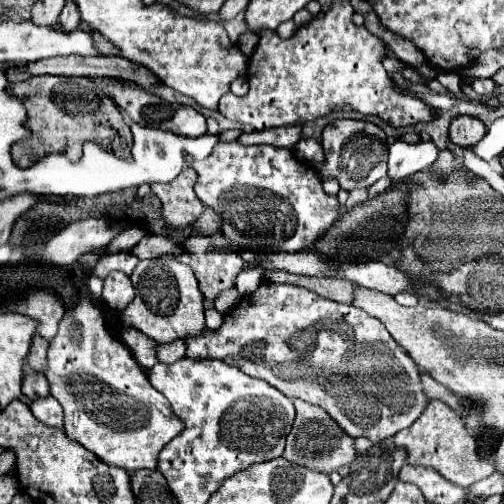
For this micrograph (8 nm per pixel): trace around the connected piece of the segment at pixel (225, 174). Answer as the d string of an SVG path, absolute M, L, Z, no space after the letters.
M218 141L214 151L202 161L188 161L188 165L198 173L196 195L206 205L212 207L222 219L222 231L230 245L248 249L252 253L276 253L276 251L302 251L312 249L314 241L324 235L330 225L338 219L338 199L324 193L320 177L312 165L302 165L292 149L278 149L272 145L252 145L244 147L238 141L222 143Z

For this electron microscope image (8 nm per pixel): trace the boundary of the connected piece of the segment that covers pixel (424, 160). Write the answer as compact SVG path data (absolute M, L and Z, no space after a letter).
M402 139L390 145L388 153L388 177L392 181L408 179L414 173L428 169L438 159L438 149L432 141L420 141L410 145Z

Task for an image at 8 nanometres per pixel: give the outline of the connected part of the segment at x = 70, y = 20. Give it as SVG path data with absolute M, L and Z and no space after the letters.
M66 1L62 13L60 13L60 25L62 25L62 31L64 33L70 33L74 29L78 29L78 23L80 23L80 13L78 13L78 7L72 3L72 1Z

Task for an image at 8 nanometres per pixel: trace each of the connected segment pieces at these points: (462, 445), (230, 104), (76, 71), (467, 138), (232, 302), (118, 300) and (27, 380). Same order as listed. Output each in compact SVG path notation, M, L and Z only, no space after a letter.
M430 401L428 407L424 409L424 413L420 415L420 419L416 419L416 423L412 423L412 427L394 435L394 443L398 449L406 451L408 465L432 467L446 481L450 481L458 487L464 487L464 489L494 473L494 465L490 461L484 461L478 455L478 443L468 433L462 417L442 401Z
M336 1L326 15L314 17L308 25L298 27L290 39L280 39L278 33L268 31L258 41L256 35L248 35L246 31L240 35L238 47L246 55L256 47L246 71L250 89L244 97L224 95L218 109L224 117L248 123L258 131L314 123L346 107L362 115L374 115L390 127L410 127L436 119L436 113L426 101L394 87L390 73L382 65L386 57L384 41L364 25L358 27L352 23L350 1Z
M104 55L56 57L56 59L48 59L48 61L28 63L28 65L22 65L22 67L8 67L6 73L8 73L8 79L12 83L26 81L26 79L36 77L36 75L68 75L68 77L122 77L122 79L128 79L132 83L138 83L140 87L158 87L158 85L162 85L160 79L156 75L152 75L152 71L148 71L148 67L142 67L140 63L132 63L126 57L104 57Z
M460 115L450 125L450 141L458 147L472 147L486 135L486 127L482 121L470 115Z
M232 289L232 291L224 291L224 295L220 295L220 299L216 299L214 307L216 307L218 313L226 315L226 313L230 313L230 311L238 305L238 299L240 299L240 295L238 295L236 289Z
M114 271L104 279L104 289L102 289L102 299L118 311L124 311L128 303L134 299L134 287L130 283L128 275L120 275L120 271Z
M26 369L24 373L24 383L22 383L22 393L28 399L38 399L38 397L46 397L50 393L48 381L44 377L44 373L36 373L32 369Z

